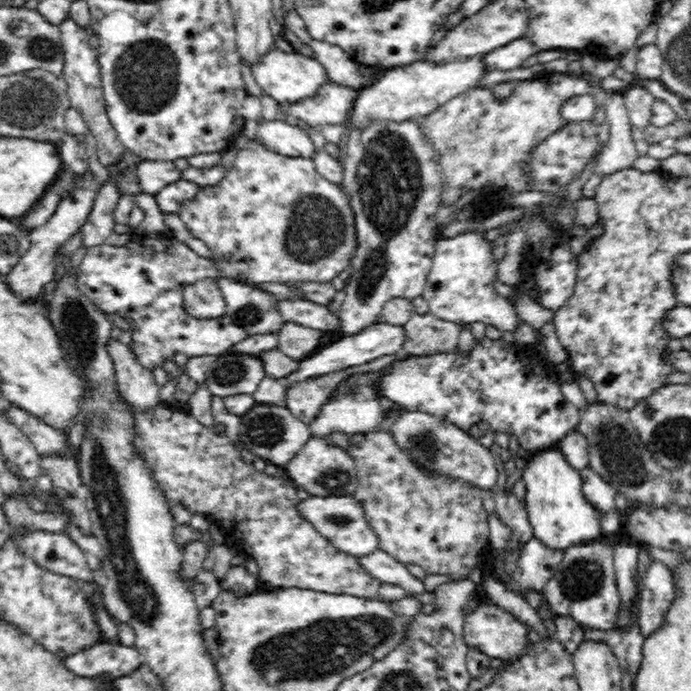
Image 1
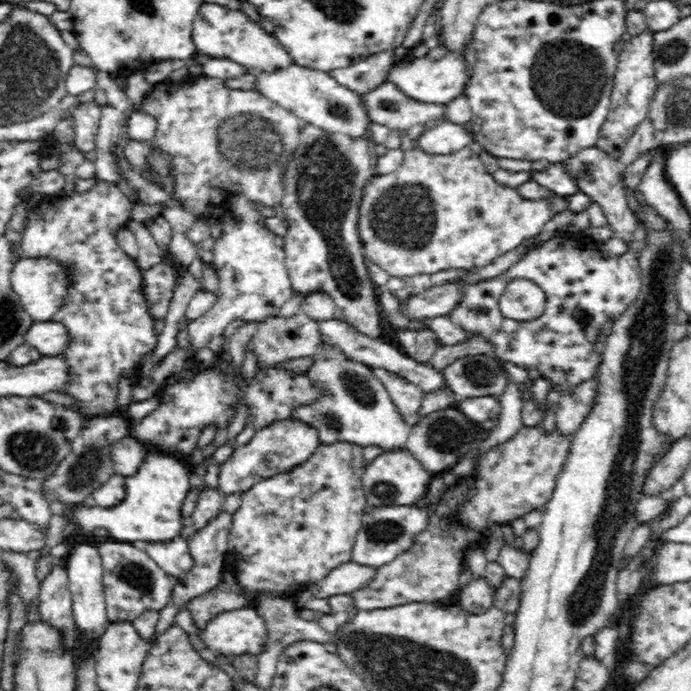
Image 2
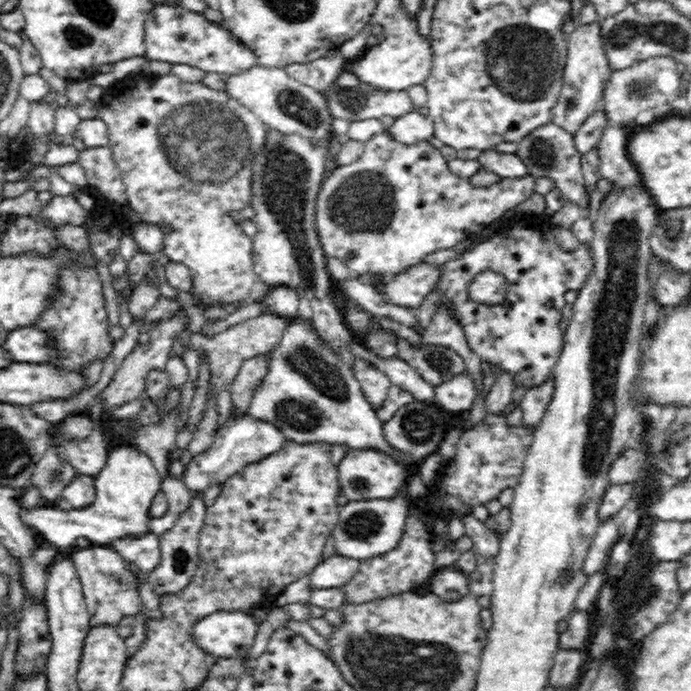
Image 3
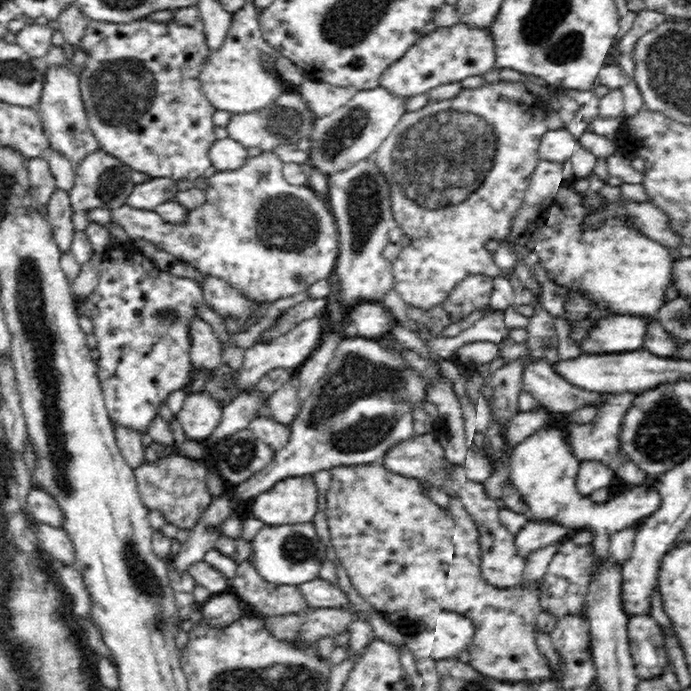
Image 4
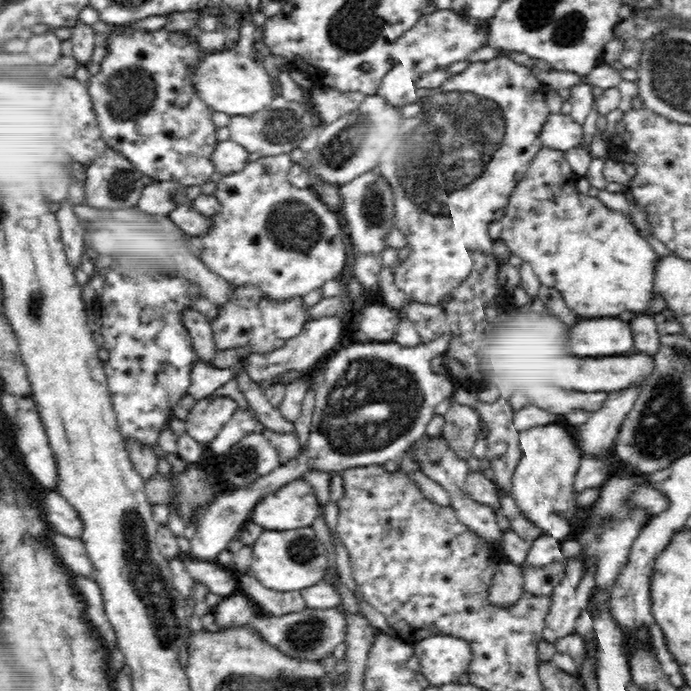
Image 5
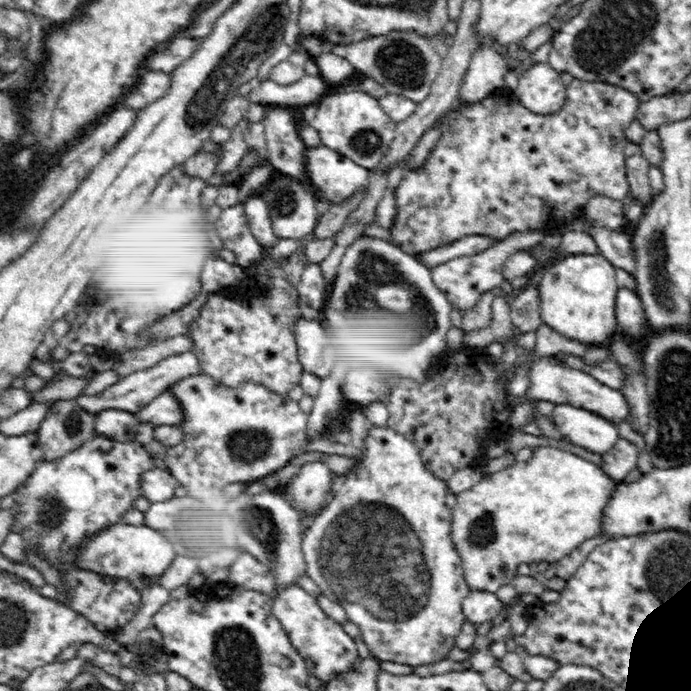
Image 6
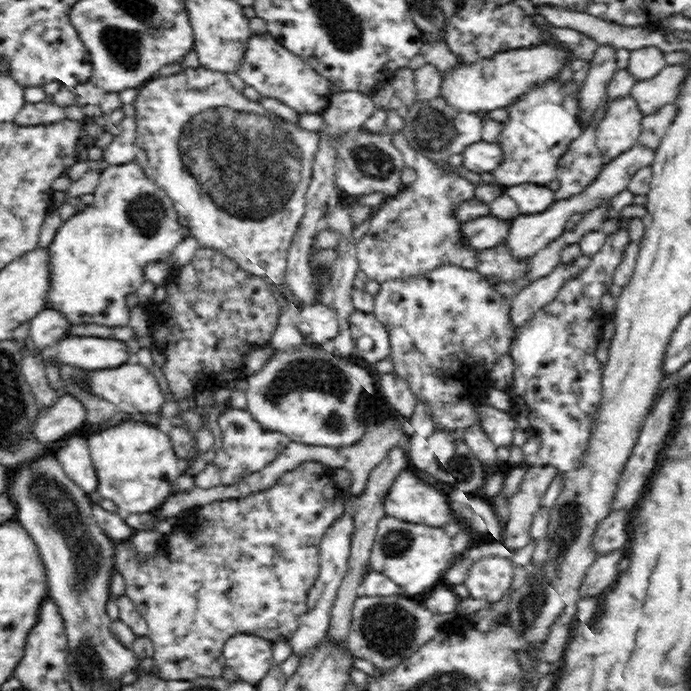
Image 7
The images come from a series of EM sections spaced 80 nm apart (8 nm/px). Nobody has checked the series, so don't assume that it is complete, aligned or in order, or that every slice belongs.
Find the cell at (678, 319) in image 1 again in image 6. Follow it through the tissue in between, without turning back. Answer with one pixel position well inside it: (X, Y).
(587, 429)

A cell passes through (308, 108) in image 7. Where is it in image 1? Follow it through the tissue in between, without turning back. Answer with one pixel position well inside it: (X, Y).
(503, 20)

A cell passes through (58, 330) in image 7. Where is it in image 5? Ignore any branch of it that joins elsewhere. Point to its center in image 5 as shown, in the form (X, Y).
(646, 338)

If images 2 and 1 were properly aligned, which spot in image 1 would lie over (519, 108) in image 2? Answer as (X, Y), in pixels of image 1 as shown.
(196, 106)

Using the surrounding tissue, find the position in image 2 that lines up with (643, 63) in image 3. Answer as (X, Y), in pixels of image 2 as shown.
(688, 87)

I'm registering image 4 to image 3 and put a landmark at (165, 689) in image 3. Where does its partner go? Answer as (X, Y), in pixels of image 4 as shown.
(511, 680)

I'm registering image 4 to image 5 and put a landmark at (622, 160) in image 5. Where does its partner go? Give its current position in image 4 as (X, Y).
(629, 160)

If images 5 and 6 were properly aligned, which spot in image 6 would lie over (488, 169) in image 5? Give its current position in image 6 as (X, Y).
(422, 553)

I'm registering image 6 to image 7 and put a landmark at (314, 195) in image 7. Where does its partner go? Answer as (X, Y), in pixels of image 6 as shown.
(323, 503)

